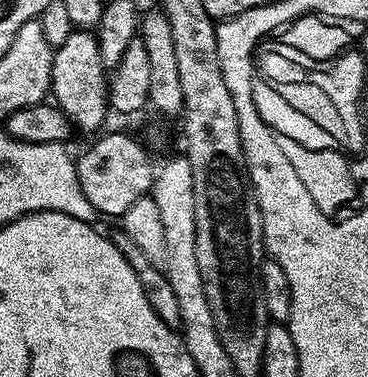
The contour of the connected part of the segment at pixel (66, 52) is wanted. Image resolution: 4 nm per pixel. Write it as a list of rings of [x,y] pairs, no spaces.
[[[75,29],[74,34],[55,49],[50,94],[75,131],[83,130],[89,136],[94,136],[103,129],[101,126],[105,124],[108,115],[107,74],[100,60],[98,39],[91,31]]]

